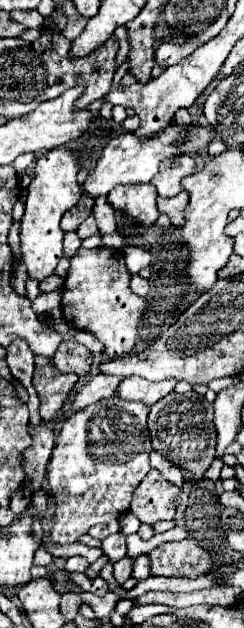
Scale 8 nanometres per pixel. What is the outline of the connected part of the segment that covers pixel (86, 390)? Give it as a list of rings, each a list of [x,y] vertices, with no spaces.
[[[96,374],[86,386],[82,386],[72,402],[72,408],[66,412],[66,416],[72,416],[74,412],[82,410],[84,406],[100,400],[100,398],[110,398],[116,388],[118,388],[118,382],[120,378],[116,376],[110,376],[110,374]]]

